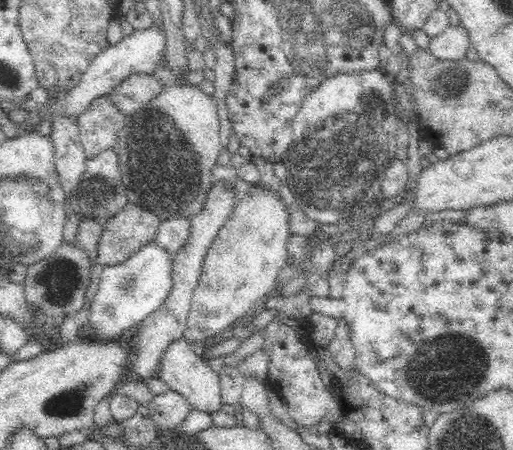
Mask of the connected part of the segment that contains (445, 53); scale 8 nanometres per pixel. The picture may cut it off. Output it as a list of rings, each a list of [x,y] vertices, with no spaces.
[[[460,23],[446,27],[444,33],[430,38],[429,52],[440,61],[464,59],[466,50],[471,47],[468,31]]]

